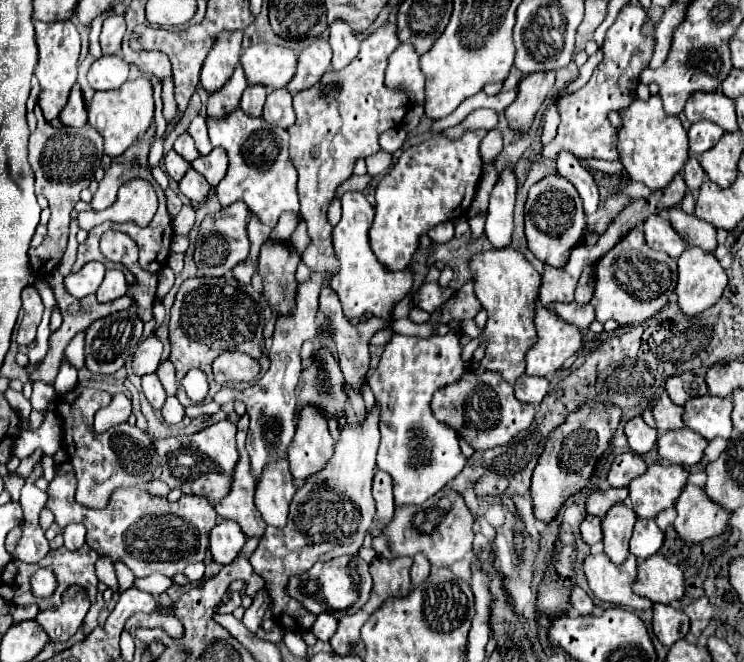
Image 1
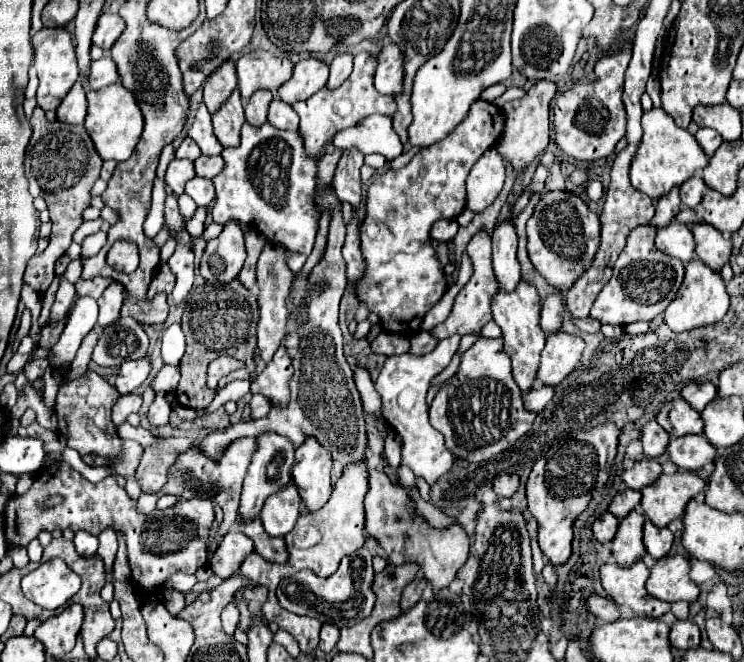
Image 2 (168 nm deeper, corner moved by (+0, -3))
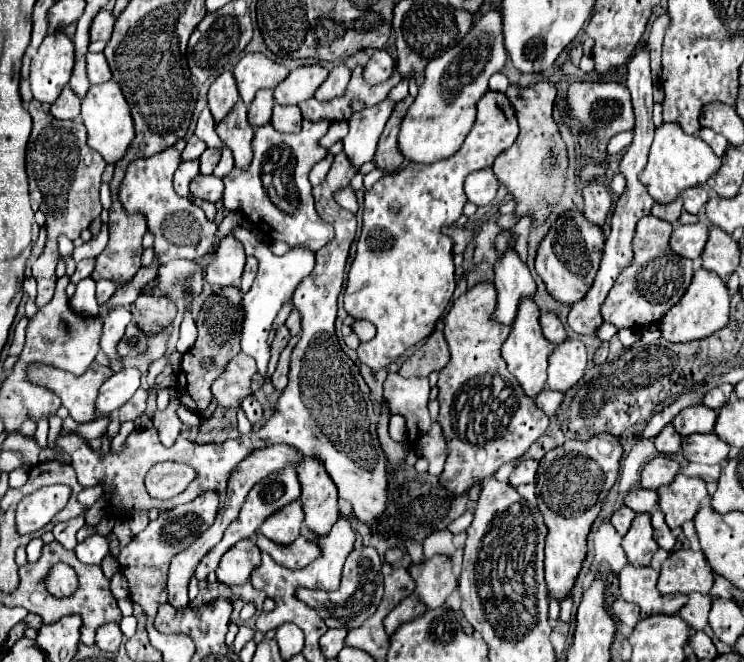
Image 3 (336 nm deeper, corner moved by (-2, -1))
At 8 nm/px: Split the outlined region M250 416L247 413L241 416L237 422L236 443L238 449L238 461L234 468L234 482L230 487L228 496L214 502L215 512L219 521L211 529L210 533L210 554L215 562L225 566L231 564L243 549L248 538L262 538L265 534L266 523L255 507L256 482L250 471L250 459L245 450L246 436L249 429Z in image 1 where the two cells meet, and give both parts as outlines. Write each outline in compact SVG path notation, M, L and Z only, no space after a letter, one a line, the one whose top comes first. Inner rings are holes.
M245 413L236 424L238 461L234 468L234 482L229 495L214 502L214 508L219 519L237 522L245 536L260 539L265 534L266 523L255 507L256 482L250 471L249 455L245 450L249 423L250 416Z
M219 519L210 533L210 554L215 562L225 566L231 564L243 549L247 536L237 522Z

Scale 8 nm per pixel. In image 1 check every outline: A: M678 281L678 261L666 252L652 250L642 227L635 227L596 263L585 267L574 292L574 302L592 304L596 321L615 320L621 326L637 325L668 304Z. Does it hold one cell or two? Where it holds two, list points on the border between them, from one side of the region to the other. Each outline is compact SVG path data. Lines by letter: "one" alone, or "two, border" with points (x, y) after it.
A: two, border (599, 260), (595, 267), (595, 282), (590, 302)

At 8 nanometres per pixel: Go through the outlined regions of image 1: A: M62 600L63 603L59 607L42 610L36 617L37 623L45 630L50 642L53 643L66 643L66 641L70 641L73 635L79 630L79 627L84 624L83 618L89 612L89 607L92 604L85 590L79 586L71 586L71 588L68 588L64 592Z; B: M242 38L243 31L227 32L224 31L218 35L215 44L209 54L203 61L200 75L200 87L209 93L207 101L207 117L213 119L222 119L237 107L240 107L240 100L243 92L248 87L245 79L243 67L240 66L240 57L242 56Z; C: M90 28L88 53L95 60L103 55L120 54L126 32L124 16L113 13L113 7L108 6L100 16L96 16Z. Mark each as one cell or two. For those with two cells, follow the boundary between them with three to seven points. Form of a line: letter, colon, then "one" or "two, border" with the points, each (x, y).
A: one
B: two, border (239, 64), (233, 70), (228, 80), (209, 95)
C: two, border (112, 13), (102, 22), (100, 30), (99, 45), (103, 54)

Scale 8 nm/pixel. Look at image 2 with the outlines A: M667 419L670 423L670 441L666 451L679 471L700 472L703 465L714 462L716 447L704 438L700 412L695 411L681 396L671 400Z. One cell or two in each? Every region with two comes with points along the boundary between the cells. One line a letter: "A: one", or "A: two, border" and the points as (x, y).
A: two, border (701, 434), (689, 433), (670, 437)

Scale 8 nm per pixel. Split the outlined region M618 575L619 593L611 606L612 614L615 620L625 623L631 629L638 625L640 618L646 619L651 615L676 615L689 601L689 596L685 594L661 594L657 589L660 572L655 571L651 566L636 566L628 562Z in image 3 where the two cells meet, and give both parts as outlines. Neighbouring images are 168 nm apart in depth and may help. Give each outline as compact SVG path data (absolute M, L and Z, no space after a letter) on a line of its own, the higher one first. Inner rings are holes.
M628 562L618 575L618 596L638 605L642 619L651 615L676 615L689 601L685 594L661 594L657 589L660 572L651 566L636 566Z
M619 596L611 606L612 614L617 621L625 623L627 627L635 627L640 621L640 607L634 603L629 603Z

